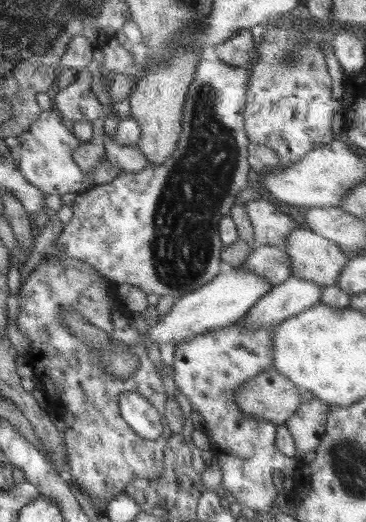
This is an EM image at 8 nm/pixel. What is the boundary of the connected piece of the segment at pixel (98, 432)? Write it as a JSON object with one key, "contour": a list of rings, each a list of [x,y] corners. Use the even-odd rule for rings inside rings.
{"contour":[[[52,243],[51,255],[47,255],[41,265],[25,280],[25,284],[18,294],[20,306],[17,325],[19,331],[29,339],[29,345],[31,345],[27,354],[23,356],[33,369],[33,378],[45,394],[45,401],[48,405],[46,412],[49,415],[55,415],[65,424],[62,432],[71,467],[70,473],[75,476],[80,490],[86,495],[98,498],[103,505],[123,494],[126,485],[135,478],[156,478],[164,470],[165,446],[167,440],[173,434],[172,429],[164,423],[159,439],[155,441],[143,439],[129,427],[129,424],[120,414],[119,395],[125,393],[125,391],[137,391],[141,396],[147,398],[155,406],[161,417],[164,415],[168,396],[158,371],[147,355],[145,344],[140,341],[141,334],[130,328],[127,321],[125,323],[119,323],[119,321],[113,323],[111,321],[111,313],[115,310],[127,314],[126,307],[119,297],[118,286],[119,284],[99,274],[87,262],[67,256],[65,251],[57,248],[57,244]],[[69,311],[82,315],[85,321],[100,327],[112,339],[112,343],[116,343],[120,347],[128,347],[128,350],[134,353],[139,360],[139,367],[135,369],[135,373],[127,379],[111,379],[109,375],[105,375],[103,367],[99,365],[99,360],[102,357],[94,353],[95,349],[91,349],[83,340],[73,336],[62,321],[62,315],[69,313]]]}

